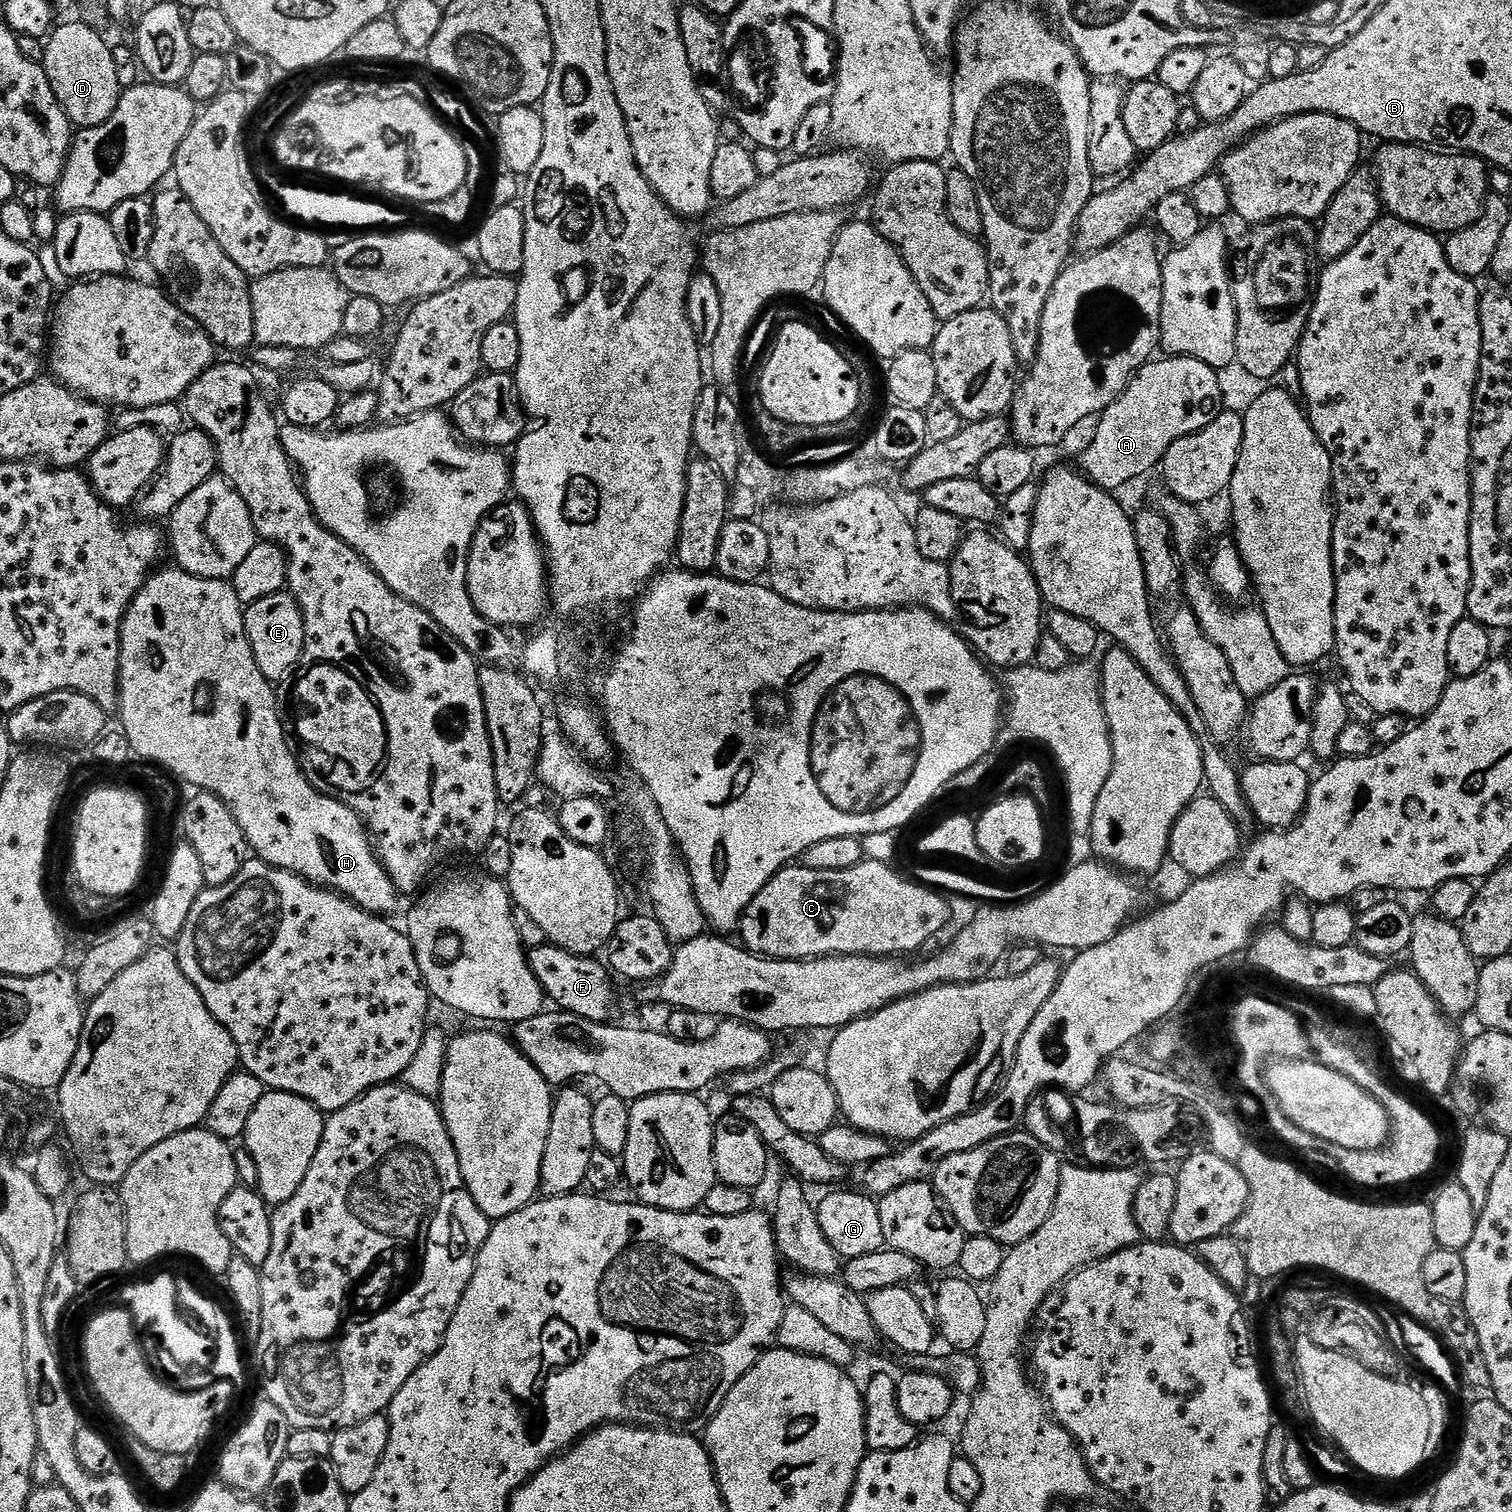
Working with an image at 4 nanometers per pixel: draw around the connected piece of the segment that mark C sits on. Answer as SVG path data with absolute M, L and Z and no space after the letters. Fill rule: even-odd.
M863 860L858 866L850 866L850 870L834 870L833 872L823 872L822 870L810 870L803 866L785 866L769 884L761 890L750 902L750 906L744 912L744 917L740 919L738 929L739 939L743 947L750 952L755 952L762 956L767 956L774 960L810 960L817 956L890 956L893 958L903 957L905 954L916 954L920 947L927 942L931 936L936 936L940 931L945 931L949 927L945 921L944 904L928 892L922 892L919 888L912 888L912 885L905 883L906 878L901 876L895 867L889 866L882 861Z

